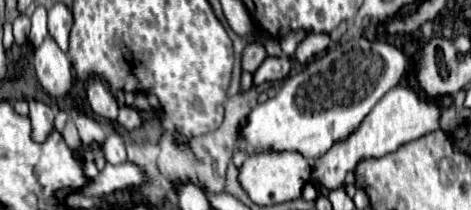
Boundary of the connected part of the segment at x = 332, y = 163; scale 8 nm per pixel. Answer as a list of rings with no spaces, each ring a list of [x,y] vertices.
[[[398,86],[390,90],[376,106],[374,110],[366,116],[362,126],[344,142],[334,144],[316,164],[314,164],[314,174],[312,174],[312,184],[320,184],[328,190],[334,190],[344,184],[346,172],[354,170],[354,166],[362,158],[380,158],[384,154],[394,152],[398,146],[418,140],[430,132],[440,130],[440,116],[442,116],[442,106],[434,100],[424,100],[410,88]]]

